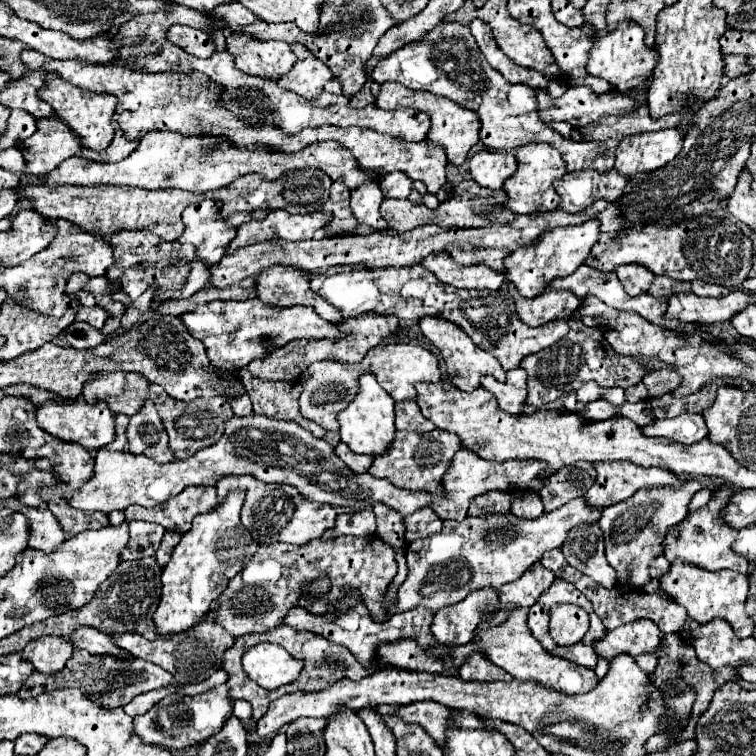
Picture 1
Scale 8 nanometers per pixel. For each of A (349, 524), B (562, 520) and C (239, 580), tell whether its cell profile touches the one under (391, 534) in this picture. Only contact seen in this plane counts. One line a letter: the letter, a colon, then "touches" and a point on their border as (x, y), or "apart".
A: touches (375, 519)
B: touches (402, 581)
C: touches (394, 557)

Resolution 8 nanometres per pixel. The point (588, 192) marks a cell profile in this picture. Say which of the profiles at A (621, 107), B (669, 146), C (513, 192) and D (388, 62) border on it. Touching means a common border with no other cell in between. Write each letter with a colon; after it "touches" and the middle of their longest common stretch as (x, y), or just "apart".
A: apart
B: touches (619, 172)
C: touches (556, 191)
D: touches (591, 168)

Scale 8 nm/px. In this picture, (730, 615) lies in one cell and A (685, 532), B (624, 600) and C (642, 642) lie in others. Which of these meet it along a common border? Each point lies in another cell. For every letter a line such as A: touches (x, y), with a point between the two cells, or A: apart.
A: touches (708, 569)
B: touches (676, 602)
C: apart

